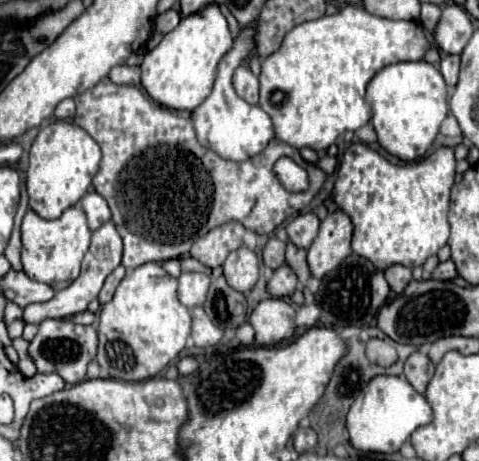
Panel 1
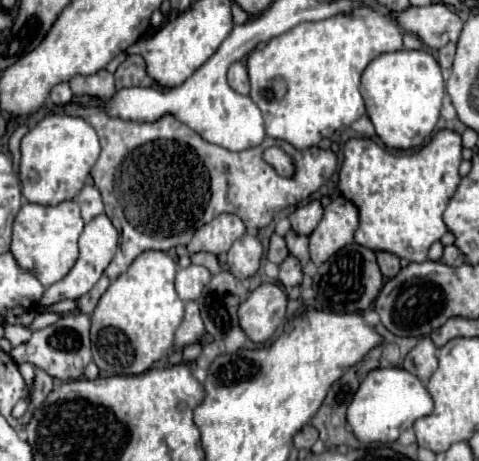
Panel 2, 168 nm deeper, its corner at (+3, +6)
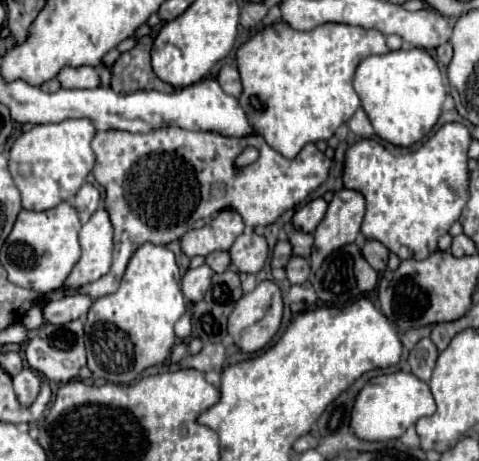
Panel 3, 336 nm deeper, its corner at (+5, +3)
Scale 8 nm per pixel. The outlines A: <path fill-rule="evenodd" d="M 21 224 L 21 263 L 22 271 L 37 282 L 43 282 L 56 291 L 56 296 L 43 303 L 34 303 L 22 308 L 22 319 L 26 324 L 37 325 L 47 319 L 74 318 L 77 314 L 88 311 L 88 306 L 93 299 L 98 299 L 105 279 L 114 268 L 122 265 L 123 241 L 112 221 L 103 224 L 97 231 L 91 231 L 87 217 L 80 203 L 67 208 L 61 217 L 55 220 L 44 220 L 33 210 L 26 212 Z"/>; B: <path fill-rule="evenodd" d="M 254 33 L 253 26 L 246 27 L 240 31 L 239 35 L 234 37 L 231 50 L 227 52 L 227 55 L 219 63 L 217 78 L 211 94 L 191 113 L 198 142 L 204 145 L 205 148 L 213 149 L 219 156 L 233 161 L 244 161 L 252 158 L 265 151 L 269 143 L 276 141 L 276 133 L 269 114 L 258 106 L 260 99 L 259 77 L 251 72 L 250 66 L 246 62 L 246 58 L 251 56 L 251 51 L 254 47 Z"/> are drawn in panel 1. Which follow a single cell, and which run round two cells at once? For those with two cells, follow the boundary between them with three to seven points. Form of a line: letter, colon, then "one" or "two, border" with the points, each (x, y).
A: two, border (92, 231), (89, 245), (81, 260), (78, 275), (69, 285), (56, 291)
B: two, border (245, 62), (232, 73), (232, 86), (248, 103), (257, 105)

